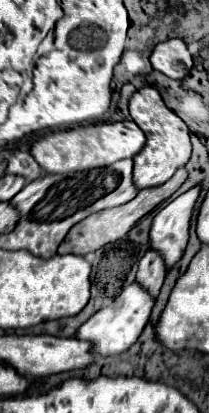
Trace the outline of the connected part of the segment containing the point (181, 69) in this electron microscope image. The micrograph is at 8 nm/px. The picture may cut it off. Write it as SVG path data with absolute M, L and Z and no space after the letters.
M168 39L154 47L150 63L154 69L172 79L184 79L184 75L192 69L192 55L182 39Z

